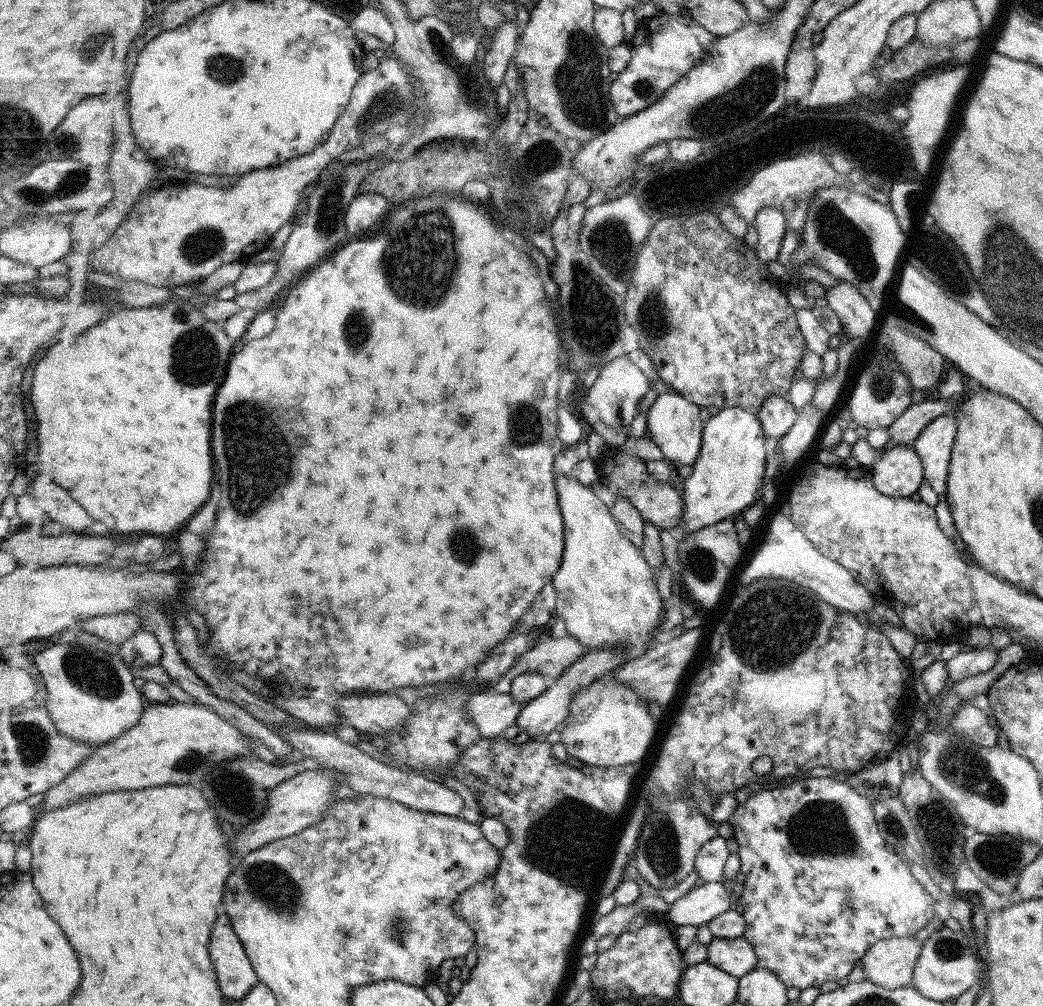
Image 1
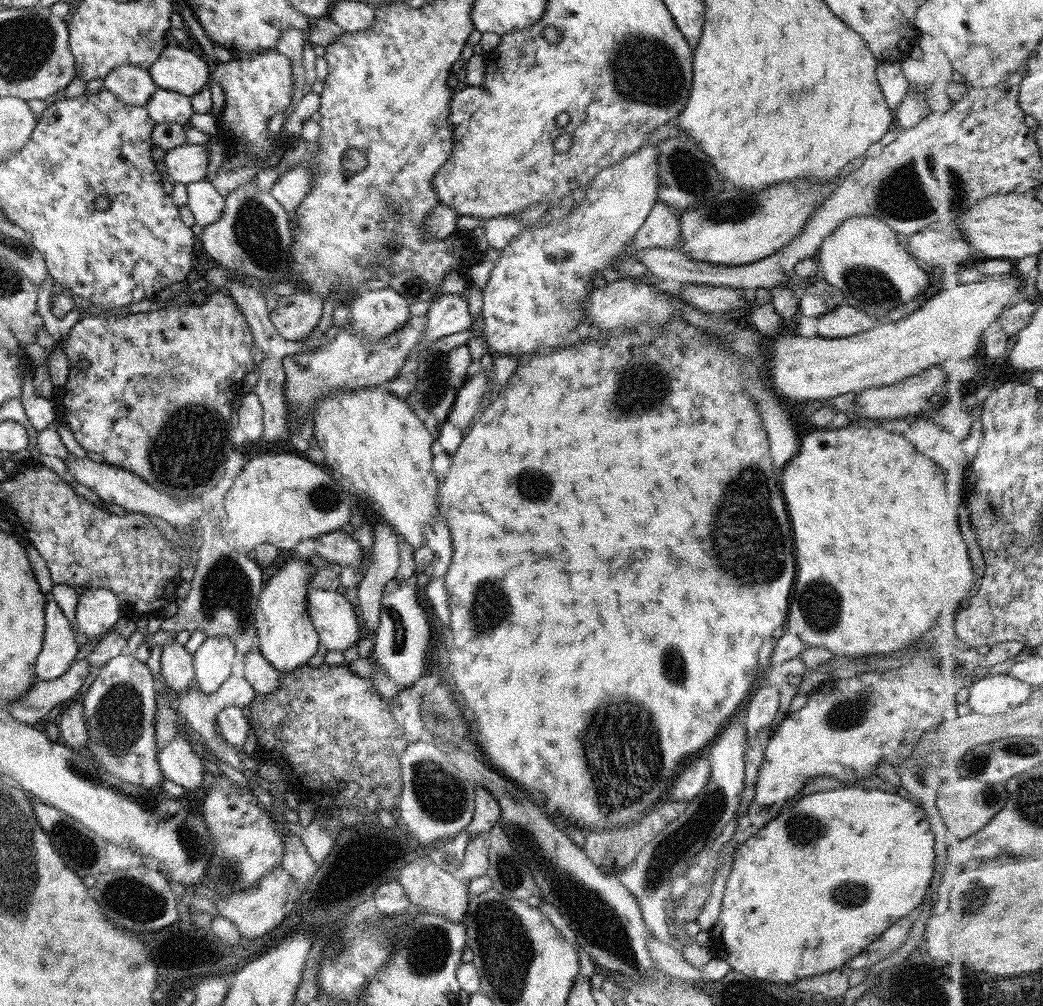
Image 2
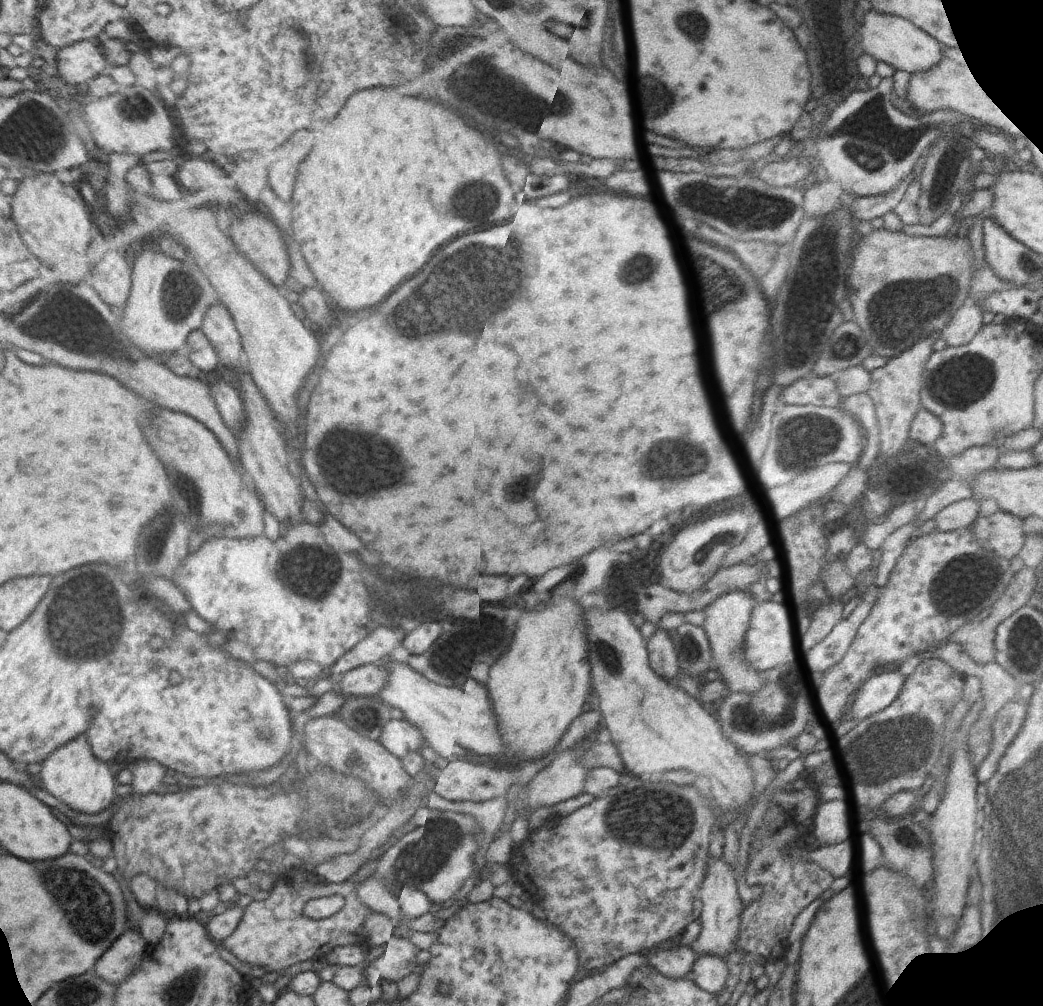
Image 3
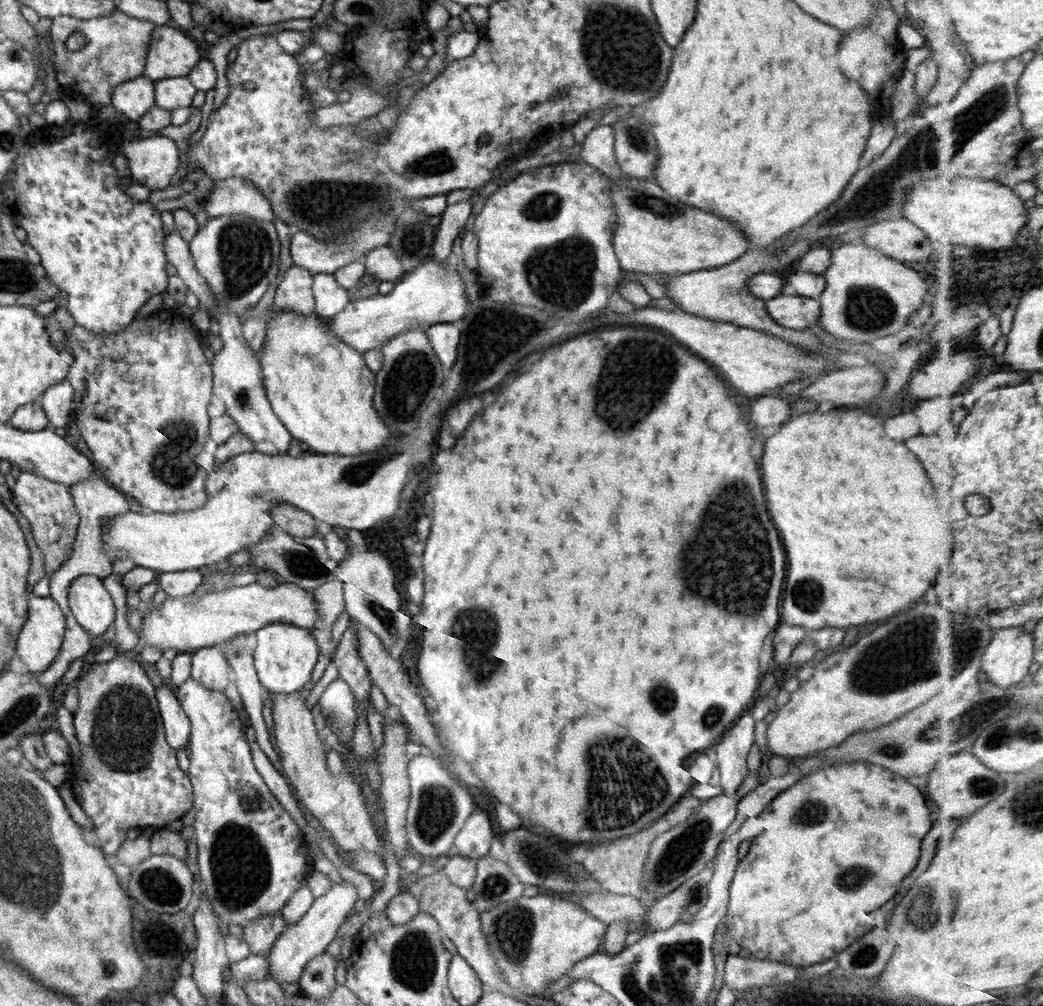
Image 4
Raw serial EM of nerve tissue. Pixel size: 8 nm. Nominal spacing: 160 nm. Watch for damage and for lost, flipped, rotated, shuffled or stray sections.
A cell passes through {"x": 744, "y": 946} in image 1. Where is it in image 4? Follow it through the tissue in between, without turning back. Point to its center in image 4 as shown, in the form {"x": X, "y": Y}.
{"x": 172, "y": 94}

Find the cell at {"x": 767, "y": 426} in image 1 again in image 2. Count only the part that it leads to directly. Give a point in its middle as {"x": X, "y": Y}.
{"x": 264, "y": 679}

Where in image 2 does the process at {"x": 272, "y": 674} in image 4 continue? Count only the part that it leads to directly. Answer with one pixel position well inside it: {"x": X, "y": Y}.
{"x": 284, "y": 634}

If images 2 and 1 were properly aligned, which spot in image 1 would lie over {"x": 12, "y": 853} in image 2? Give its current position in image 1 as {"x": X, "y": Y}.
{"x": 1003, "y": 265}

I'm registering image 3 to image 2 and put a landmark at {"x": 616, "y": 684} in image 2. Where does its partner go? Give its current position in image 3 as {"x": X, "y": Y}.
{"x": 677, "y": 314}

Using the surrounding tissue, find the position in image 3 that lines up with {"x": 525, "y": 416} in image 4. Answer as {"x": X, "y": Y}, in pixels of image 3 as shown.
{"x": 449, "y": 539}

